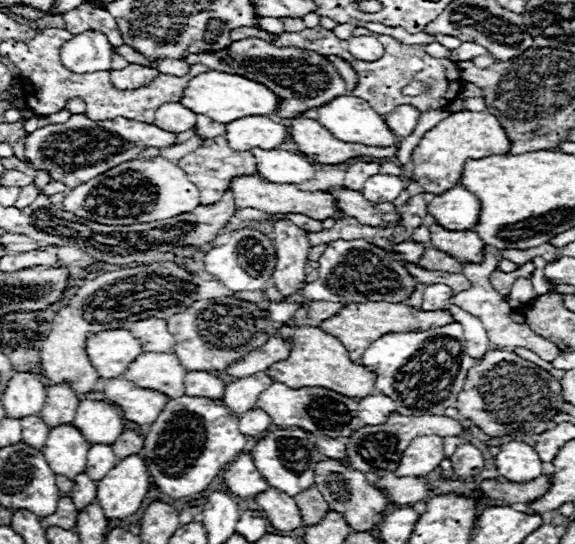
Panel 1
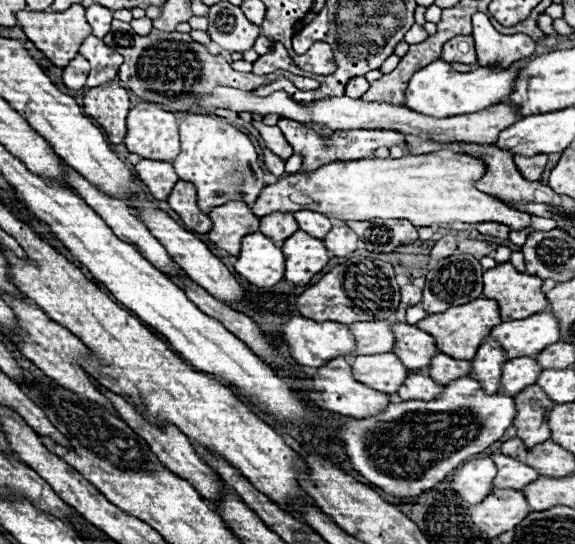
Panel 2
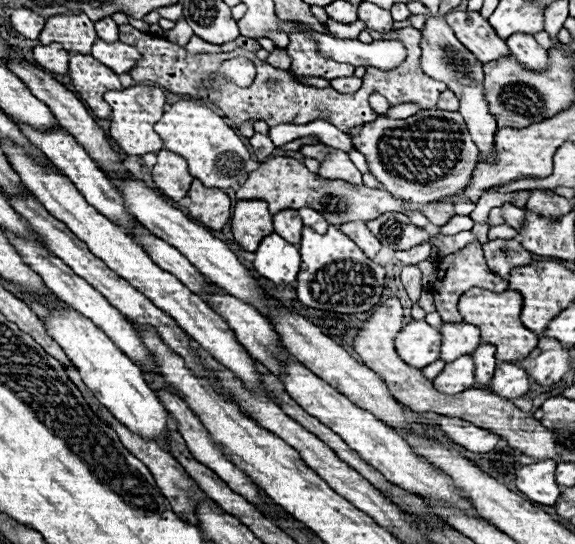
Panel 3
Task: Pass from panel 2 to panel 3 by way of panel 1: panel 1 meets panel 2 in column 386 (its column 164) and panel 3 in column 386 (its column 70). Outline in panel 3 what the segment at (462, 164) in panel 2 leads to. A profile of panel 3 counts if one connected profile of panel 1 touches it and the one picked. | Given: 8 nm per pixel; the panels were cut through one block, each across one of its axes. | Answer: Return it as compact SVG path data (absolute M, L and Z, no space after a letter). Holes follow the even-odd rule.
M286 156L270 158L268 162L262 162L258 170L250 172L248 180L240 186L236 192L238 200L264 200L270 206L270 214L276 214L278 210L300 210L300 208L314 208L320 212L332 226L346 224L348 220L374 220L376 216L384 212L404 212L414 210L412 204L396 198L394 194L382 190L382 188L368 188L368 186L356 186L344 180L324 180L316 174L312 174L302 162Z

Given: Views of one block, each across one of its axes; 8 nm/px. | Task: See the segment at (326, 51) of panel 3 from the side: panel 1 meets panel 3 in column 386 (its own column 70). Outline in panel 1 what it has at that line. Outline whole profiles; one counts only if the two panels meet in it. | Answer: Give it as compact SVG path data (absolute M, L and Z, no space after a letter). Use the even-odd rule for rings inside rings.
M86 30L76 34L60 48L62 64L74 72L110 70L112 44L98 30Z

